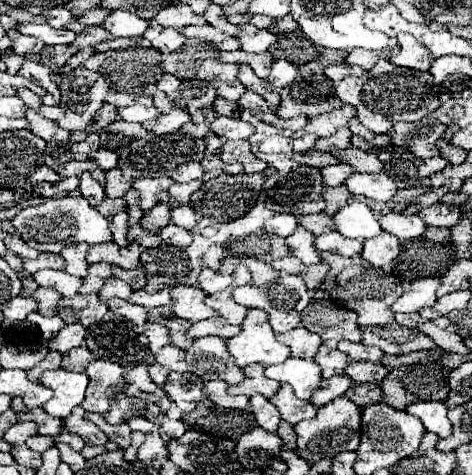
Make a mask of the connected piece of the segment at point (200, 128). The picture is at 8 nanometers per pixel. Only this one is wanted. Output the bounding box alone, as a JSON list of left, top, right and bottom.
[181,111,217,137]

